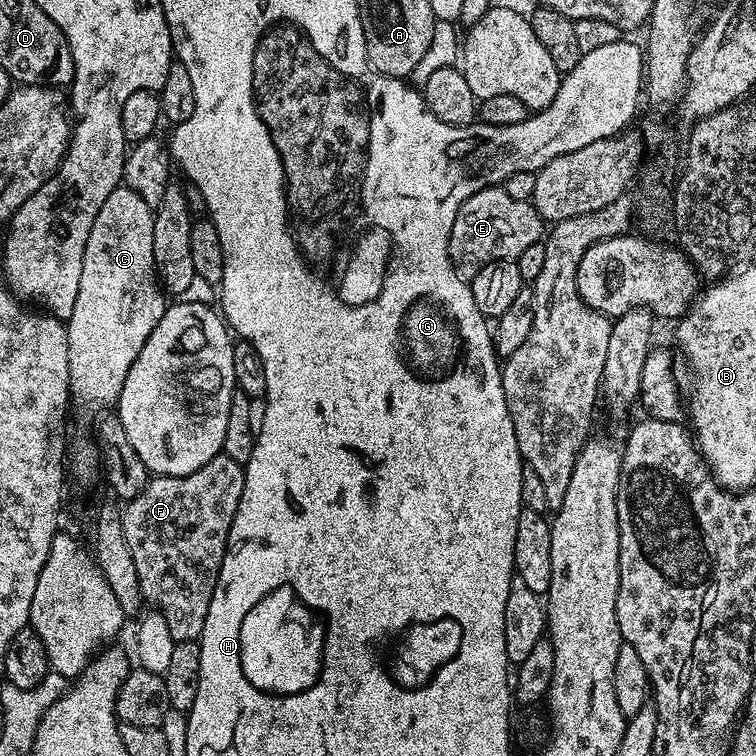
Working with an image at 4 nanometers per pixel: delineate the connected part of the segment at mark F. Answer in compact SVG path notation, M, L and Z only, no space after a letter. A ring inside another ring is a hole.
M221 454L214 458L210 458L210 462L206 462L206 466L202 466L198 470L194 470L194 474L186 474L185 476L152 476L146 487L142 490L142 494L138 494L138 498L127 501L127 503L123 505L124 512L121 511L119 513L120 532L124 535L124 541L130 550L130 558L134 558L134 570L138 574L140 595L147 603L149 600L149 605L155 606L160 610L162 617L166 618L166 623L169 626L175 641L199 641L202 630L206 626L206 614L210 610L210 598L216 589L218 574L220 573L220 567L224 561L224 556L228 553L230 526L234 522L236 511L238 510L238 502L242 498L242 490L244 489L244 470L245 465L234 462L234 458Z

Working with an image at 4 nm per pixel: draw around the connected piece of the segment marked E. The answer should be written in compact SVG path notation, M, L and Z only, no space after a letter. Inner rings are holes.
M502 186L478 190L458 210L450 230L448 253L454 270L463 280L472 281L474 274L495 260L515 260L526 246L541 243L546 232L546 221L531 200L515 200Z

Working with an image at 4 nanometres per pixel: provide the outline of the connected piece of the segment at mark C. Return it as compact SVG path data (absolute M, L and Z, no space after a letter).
M123 186L115 188L102 202L94 226L90 226L90 238L86 238L86 254L82 262L82 279L78 282L78 299L74 301L74 314L66 321L68 330L68 353L70 354L70 382L68 391L84 404L115 405L116 397L122 394L122 382L134 366L134 358L142 354L150 330L158 326L166 307L154 266L154 218L153 208L134 190Z

